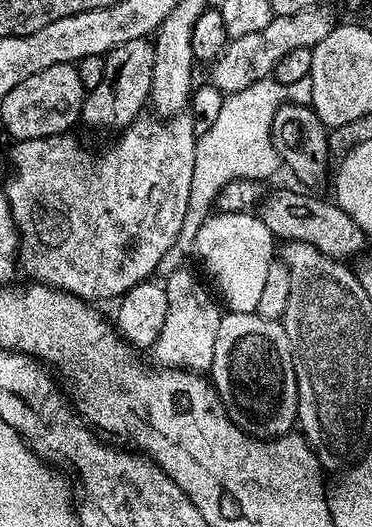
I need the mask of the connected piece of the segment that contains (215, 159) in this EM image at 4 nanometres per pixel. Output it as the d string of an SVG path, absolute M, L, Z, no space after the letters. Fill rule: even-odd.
M266 79L246 86L246 90L229 92L223 97L220 109L208 128L208 140L201 139L194 154L194 176L190 182L190 200L184 224L180 227L179 243L191 245L198 230L210 215L208 207L217 203L217 196L232 180L253 180L264 182L267 176L281 171L282 161L278 150L272 144L272 123L274 114L281 104L308 104L312 98L311 79L293 84L280 84Z

